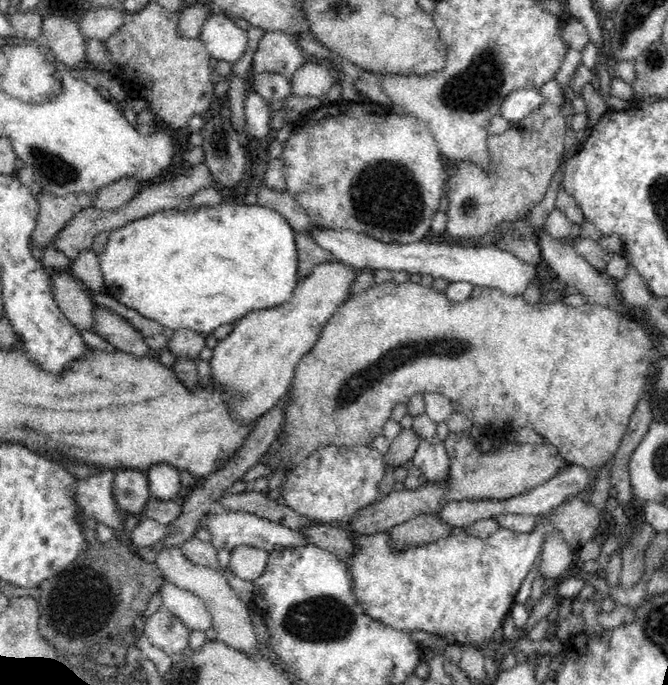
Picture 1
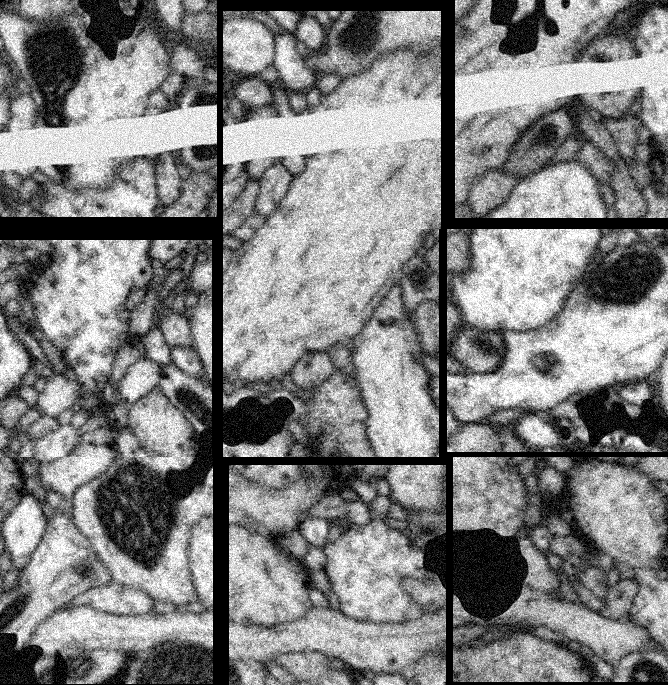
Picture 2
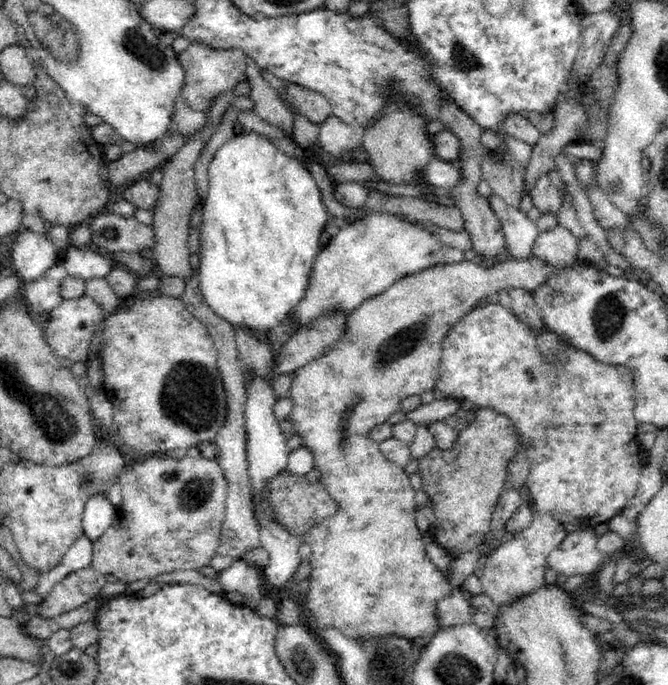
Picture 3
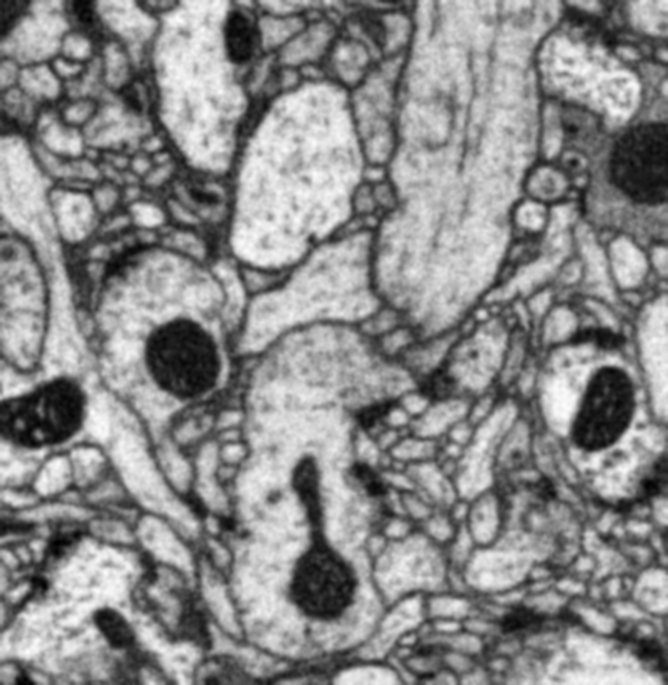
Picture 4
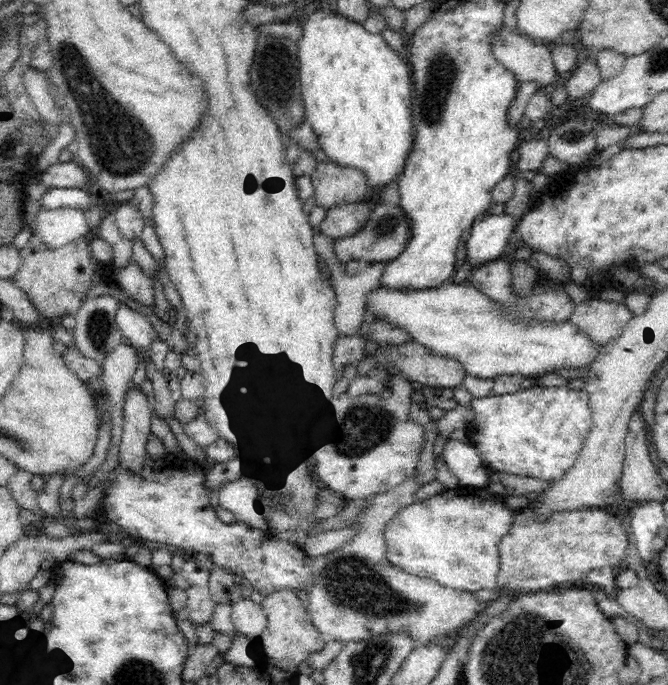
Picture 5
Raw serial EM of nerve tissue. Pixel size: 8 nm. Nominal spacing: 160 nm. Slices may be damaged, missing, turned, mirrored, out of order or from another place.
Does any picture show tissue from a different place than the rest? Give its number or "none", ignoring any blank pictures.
none

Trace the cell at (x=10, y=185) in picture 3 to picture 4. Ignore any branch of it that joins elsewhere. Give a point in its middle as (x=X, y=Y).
(x=117, y=125)

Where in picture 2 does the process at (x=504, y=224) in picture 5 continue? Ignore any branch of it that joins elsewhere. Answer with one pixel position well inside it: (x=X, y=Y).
(x=535, y=432)

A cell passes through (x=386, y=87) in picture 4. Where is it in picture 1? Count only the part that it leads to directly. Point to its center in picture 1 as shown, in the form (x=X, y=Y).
(x=109, y=325)

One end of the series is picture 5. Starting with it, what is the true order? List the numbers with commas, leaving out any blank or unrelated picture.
5, 2, 4, 1, 3

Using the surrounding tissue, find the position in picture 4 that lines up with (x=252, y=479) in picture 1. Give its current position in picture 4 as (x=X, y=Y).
(x=487, y=300)

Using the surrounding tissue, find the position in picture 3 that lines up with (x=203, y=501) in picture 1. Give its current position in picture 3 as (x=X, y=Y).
(x=490, y=210)

